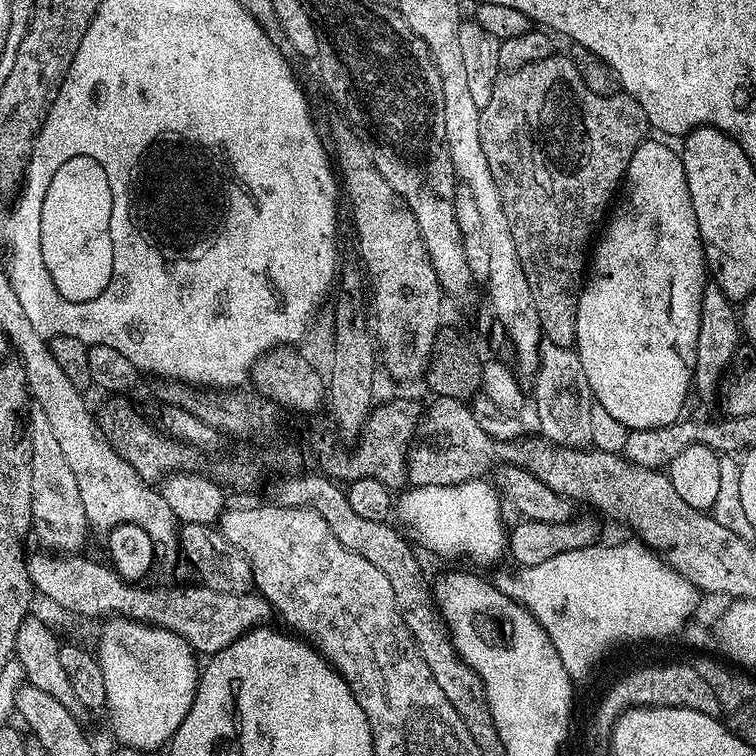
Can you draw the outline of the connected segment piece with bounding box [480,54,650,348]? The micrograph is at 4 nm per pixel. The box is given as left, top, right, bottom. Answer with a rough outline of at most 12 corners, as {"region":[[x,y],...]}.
{"region":[[564,54],[503,73],[482,150],[547,343],[648,115]]}

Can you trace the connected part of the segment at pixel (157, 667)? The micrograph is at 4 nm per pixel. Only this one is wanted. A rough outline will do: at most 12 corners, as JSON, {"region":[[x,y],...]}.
{"region":[[108,618],[98,659],[108,724],[152,754],[196,697],[182,637]]}

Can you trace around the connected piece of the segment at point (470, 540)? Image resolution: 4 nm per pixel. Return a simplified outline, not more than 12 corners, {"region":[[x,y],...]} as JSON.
{"region":[[484,478],[409,487],[394,520],[417,549],[492,564],[502,500]]}

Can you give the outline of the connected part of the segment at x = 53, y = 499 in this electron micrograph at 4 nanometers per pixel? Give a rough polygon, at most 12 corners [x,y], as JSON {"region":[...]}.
{"region":[[38,406],[26,412],[32,532],[76,554],[90,536],[78,481]]}

